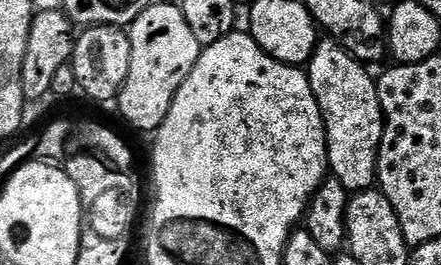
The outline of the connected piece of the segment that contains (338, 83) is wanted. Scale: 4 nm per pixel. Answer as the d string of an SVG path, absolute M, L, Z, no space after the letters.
M336 39L321 40L306 66L308 82L324 117L324 128L328 130L331 176L336 177L349 194L373 188L377 184L380 168L384 112L378 99L376 81L368 74L368 69L365 62L359 61Z

